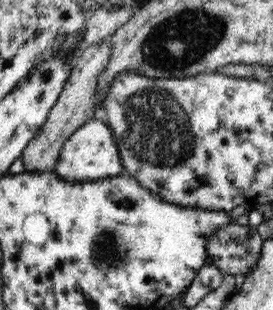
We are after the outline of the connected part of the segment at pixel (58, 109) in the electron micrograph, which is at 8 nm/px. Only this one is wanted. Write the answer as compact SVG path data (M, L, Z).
M110 38L100 46L85 48L83 53L77 59L74 59L73 69L71 69L71 77L67 81L67 85L63 87L57 99L57 103L53 105L53 109L47 115L47 121L40 127L37 135L31 138L22 155L26 165L25 170L29 171L47 171L54 170L60 151L65 142L89 119L93 119L94 109L94 93L98 75L107 67L109 61Z

